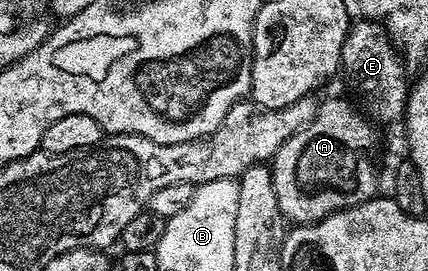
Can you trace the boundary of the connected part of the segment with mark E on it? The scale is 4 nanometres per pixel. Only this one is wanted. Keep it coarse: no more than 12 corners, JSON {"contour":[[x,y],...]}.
{"contour":[[360,20],[340,67],[367,117],[403,119],[407,69],[387,31]]}

